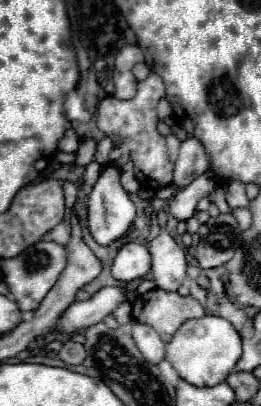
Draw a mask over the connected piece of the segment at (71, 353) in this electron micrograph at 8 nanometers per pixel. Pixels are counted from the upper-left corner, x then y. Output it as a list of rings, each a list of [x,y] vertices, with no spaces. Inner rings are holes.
[[[65,341],[65,345],[59,351],[59,357],[67,365],[79,365],[85,359],[85,347],[77,341]]]

